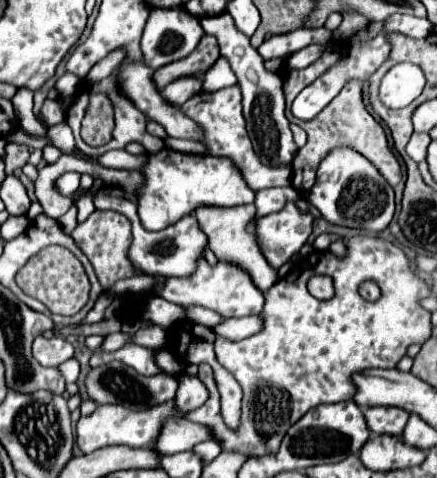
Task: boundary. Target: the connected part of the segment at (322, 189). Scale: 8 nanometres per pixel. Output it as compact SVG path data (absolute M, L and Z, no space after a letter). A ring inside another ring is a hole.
M340 146L328 152L328 156L320 162L316 184L306 194L306 200L312 202L330 224L364 228L370 232L382 232L396 210L392 186L368 158L350 146Z

